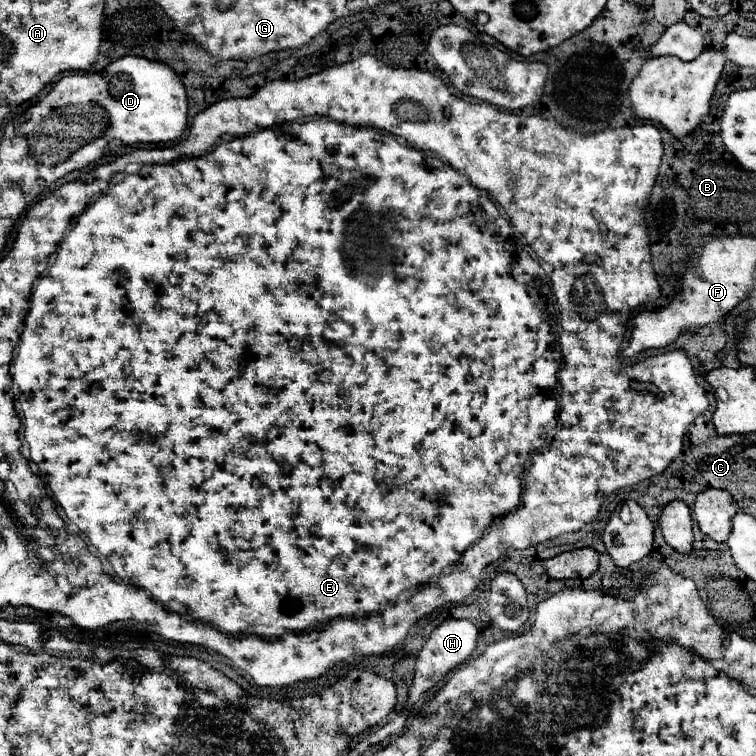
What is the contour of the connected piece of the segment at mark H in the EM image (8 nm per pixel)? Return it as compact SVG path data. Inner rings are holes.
M448 618L440 626L436 626L432 630L430 638L426 640L424 648L418 654L414 684L410 686L410 700L416 702L424 692L432 690L438 682L442 682L450 670L466 664L474 656L476 646L478 646L478 630L476 630L476 626L470 620Z

